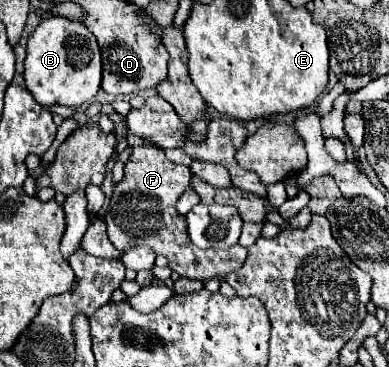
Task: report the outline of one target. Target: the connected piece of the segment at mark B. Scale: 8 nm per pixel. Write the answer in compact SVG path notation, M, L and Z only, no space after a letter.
M49 17L43 19L29 35L25 57L25 83L35 101L43 107L81 107L85 103L91 103L91 99L101 89L101 79L103 65L99 43L83 23L63 17Z

